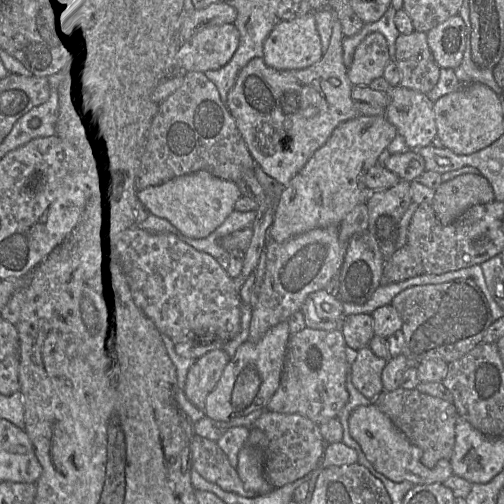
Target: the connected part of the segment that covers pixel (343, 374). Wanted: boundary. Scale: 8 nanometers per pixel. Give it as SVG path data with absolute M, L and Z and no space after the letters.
M305 327L292 334L286 350L281 381L267 409L286 414L300 414L323 423L337 418L349 400L346 388L350 353L339 329L330 331Z

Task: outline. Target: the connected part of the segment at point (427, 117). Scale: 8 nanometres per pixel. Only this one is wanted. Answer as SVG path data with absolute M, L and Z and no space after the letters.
M383 76L373 80L369 87L388 96L385 117L405 138L409 149L431 145L437 136L437 128L434 103L427 94L401 85L391 86Z

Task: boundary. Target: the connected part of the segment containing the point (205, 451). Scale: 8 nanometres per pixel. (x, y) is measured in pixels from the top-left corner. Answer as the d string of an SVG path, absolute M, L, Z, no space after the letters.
M194 435L190 444L192 468L204 479L221 487L225 491L243 497L257 494L246 489L237 470L230 464L227 455L216 441Z

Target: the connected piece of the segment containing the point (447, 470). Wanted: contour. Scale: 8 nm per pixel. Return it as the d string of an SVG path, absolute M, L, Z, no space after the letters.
M374 403L355 408L349 416L348 425L350 435L360 445L369 462L379 473L393 482L409 481L414 485L443 483L453 475L449 460L439 460L432 469L423 465L423 451L412 444Z

